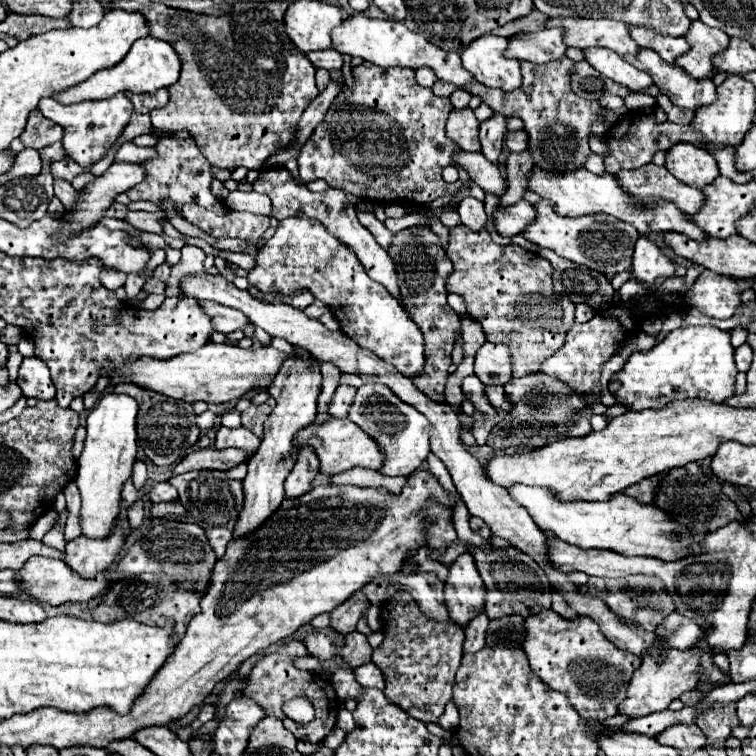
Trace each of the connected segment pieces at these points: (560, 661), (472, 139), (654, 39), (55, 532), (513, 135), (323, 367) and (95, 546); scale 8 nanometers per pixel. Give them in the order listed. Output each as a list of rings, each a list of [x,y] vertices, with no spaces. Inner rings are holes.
[[[544,610],[526,618],[526,630],[524,652],[532,672],[544,684],[562,692],[584,718],[602,722],[602,718],[616,714],[618,704],[626,698],[630,674],[642,664],[638,656],[616,648],[588,616],[564,620],[554,610]]]
[[[472,108],[452,110],[446,122],[446,134],[466,152],[480,152],[478,120]]]
[[[630,28],[630,32],[632,32],[632,34],[638,34],[638,32],[640,32],[640,36],[632,36],[632,38],[634,38],[640,46],[646,46],[646,48],[658,52],[660,58],[662,58],[664,62],[670,62],[670,64],[674,64],[676,58],[680,58],[682,54],[686,54],[686,52],[690,50],[690,46],[688,46],[688,42],[686,42],[684,38],[662,36],[662,34],[654,34],[652,30],[644,30],[644,28],[638,28],[638,30]]]
[[[66,510],[60,514],[60,518],[58,518],[58,526],[54,526],[52,530],[48,530],[46,532],[46,536],[42,538],[44,540],[44,544],[48,544],[48,546],[54,546],[54,548],[58,548],[58,550],[64,550],[64,544],[66,544],[66,540],[64,540],[64,524],[66,524]]]
[[[524,130],[508,132],[506,134],[506,146],[510,152],[524,152],[528,146],[528,134]]]
[[[316,360],[316,364],[320,366],[320,374],[322,374],[322,392],[318,396],[318,414],[316,414],[316,424],[324,424],[326,420],[330,420],[332,416],[328,414],[328,406],[330,400],[340,384],[340,370],[324,360]]]
[[[120,520],[114,522],[112,532],[106,538],[92,540],[86,536],[78,536],[66,544],[66,564],[76,570],[80,576],[92,578],[94,574],[106,570],[118,556],[126,542],[124,528]]]

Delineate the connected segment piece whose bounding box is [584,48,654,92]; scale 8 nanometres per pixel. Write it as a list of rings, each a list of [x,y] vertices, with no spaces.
[[[586,48],[584,50],[584,58],[598,72],[602,72],[610,80],[614,80],[614,82],[630,88],[632,92],[646,90],[646,88],[654,86],[654,82],[650,80],[650,76],[646,76],[646,72],[634,68],[622,56],[618,56],[616,52],[608,50],[608,48]]]

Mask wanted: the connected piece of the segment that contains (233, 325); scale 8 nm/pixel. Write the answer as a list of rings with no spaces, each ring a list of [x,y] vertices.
[[[202,300],[200,306],[202,306],[204,312],[212,318],[216,332],[230,334],[230,332],[234,332],[234,330],[244,330],[244,328],[250,324],[250,320],[248,320],[242,312],[238,312],[238,310],[234,310],[234,308],[228,308],[228,306],[222,306],[222,304],[218,304],[218,302]]]

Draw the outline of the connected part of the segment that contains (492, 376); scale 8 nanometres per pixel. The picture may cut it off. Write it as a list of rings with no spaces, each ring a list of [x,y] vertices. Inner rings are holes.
[[[484,342],[476,352],[474,374],[482,384],[508,384],[512,380],[510,348],[506,344]]]

